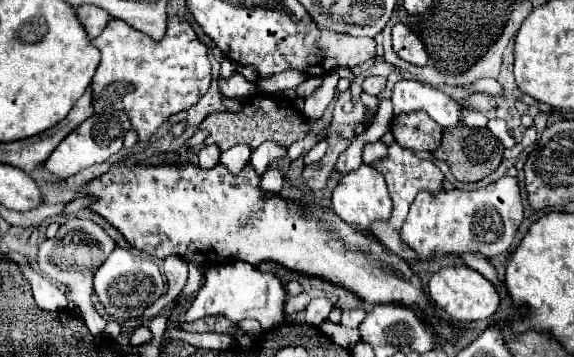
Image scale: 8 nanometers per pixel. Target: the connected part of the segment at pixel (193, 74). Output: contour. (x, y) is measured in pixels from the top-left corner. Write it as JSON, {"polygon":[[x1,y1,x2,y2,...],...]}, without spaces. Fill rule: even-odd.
{"polygon":[[181,16,167,18,167,32,159,42,123,20,113,18,91,44,101,52,101,64,91,82,93,106,103,106,105,102,105,106,125,110,131,120,131,130,139,136,137,142,151,140,169,116,197,104,209,88,211,64,207,60,207,46]]}

